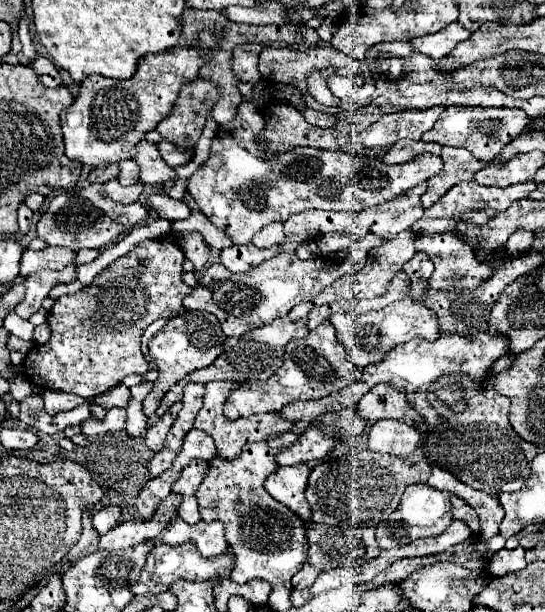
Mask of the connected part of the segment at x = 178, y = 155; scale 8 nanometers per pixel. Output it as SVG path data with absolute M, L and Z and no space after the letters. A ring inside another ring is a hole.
M161 141L161 143L159 143L159 151L163 153L163 159L165 159L171 167L179 167L179 165L185 165L185 163L191 161L191 157L193 157L193 153L195 153L195 147L185 153L185 151L177 149L177 145L175 145L173 141Z

